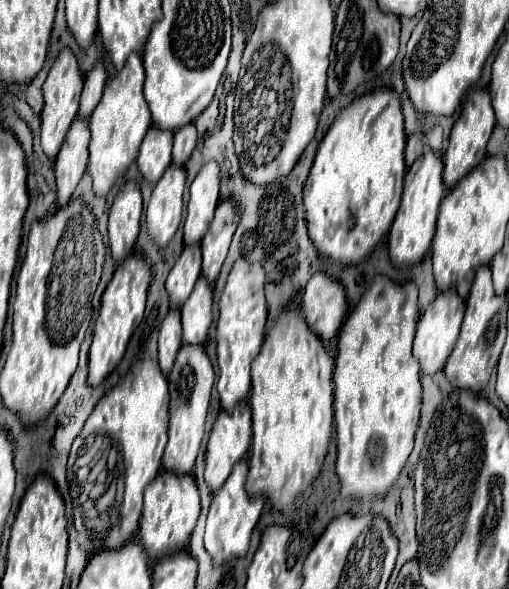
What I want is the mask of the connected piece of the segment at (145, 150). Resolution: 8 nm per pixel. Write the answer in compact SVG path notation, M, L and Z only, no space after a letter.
M153 125L145 135L137 157L137 165L141 175L151 185L155 185L163 177L165 169L171 165L171 147L173 147L173 131L163 131Z

